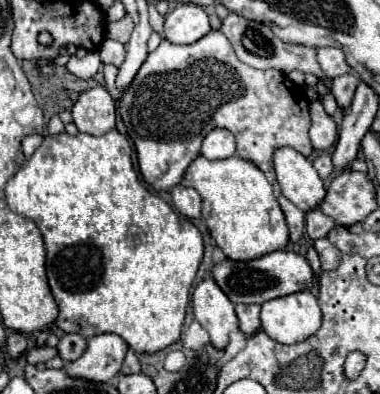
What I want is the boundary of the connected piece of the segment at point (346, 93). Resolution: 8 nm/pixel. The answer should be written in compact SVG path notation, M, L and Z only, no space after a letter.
M347 73L347 75L341 75L341 77L335 77L335 79L333 79L331 93L335 95L337 105L339 105L341 109L347 109L347 107L351 105L357 85L359 85L359 79L357 79L353 73Z

